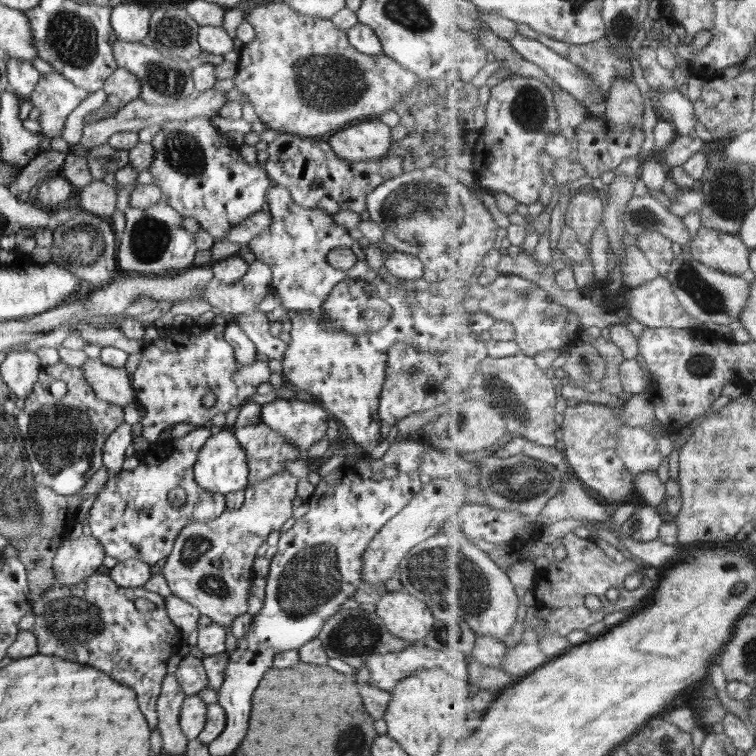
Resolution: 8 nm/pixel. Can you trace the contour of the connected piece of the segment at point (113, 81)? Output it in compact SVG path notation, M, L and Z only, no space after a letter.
M117 68L103 84L106 102L111 106L122 107L140 96L141 81L131 72Z

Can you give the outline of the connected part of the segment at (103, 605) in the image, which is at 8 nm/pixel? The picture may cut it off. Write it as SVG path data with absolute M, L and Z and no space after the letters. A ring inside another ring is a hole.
M94 572L74 586L62 586L62 584L55 582L42 596L32 599L31 611L35 617L32 633L38 639L38 652L40 654L68 658L68 656L76 654L74 652L76 644L84 644L84 642L90 644L92 652L89 654L90 658L86 658L84 662L92 664L94 668L98 668L106 674L110 674L116 682L130 686L138 696L140 710L146 716L150 730L157 727L157 699L162 691L163 678L167 675L168 666L166 664L173 654L179 652L184 642L182 630L172 622L166 612L164 597L158 593L147 591L144 587L118 586L110 578L110 575ZM138 598L146 598L146 600L154 602L156 608L148 612L141 612L134 603Z

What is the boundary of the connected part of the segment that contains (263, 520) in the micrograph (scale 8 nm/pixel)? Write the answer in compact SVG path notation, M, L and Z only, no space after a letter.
M284 470L244 489L242 506L226 510L206 522L190 522L174 538L172 552L162 568L172 594L195 606L200 614L227 630L232 622L248 612L248 596L254 579L252 564L256 550L270 532L282 531L292 514L298 478Z

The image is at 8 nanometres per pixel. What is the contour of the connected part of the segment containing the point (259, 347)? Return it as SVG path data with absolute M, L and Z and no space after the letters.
M256 259L249 265L247 274L235 284L221 284L215 278L207 285L207 288L200 295L200 298L208 301L211 306L220 308L225 315L229 315L231 321L236 318L238 326L244 330L246 337L254 344L256 351L260 355L267 356L269 359L282 361L287 344L279 337L270 333L270 319L265 312L258 309L258 304L266 298L266 295L272 292L271 279L272 274L267 264L263 264Z

